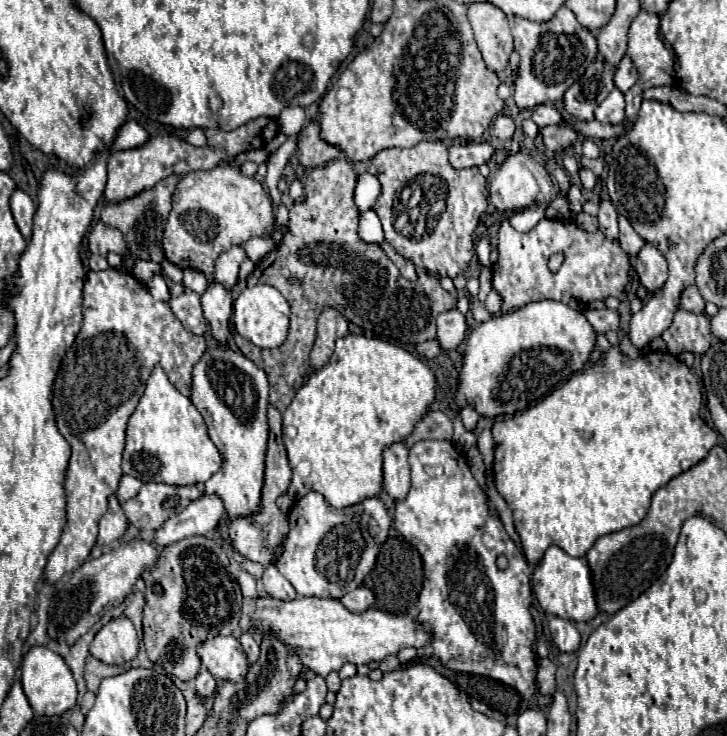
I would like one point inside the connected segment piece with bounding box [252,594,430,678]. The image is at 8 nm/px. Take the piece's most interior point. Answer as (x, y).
(324, 635)

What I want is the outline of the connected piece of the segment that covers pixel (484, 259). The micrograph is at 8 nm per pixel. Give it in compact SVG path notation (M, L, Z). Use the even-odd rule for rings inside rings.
M480 238L480 242L476 244L476 254L478 254L478 258L480 258L480 264L482 264L482 266L492 266L492 264L490 264L490 260L488 260L490 250L492 250L490 240L488 240L488 238Z

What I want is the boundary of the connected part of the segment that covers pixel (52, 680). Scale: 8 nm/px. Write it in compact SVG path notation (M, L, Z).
M32 646L24 656L22 656L22 664L20 664L20 672L22 672L22 688L24 694L28 696L28 702L32 704L32 710L42 714L42 716L60 716L66 710L74 708L76 704L76 682L72 678L70 668L66 666L66 662L62 660L60 654L48 650L46 646Z

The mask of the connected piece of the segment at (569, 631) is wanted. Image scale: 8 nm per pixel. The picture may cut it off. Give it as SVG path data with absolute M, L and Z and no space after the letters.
M554 616L554 618L550 618L548 628L550 628L552 640L558 646L558 650L562 650L562 652L574 652L574 650L578 650L578 646L580 646L580 634L572 626L570 620Z

